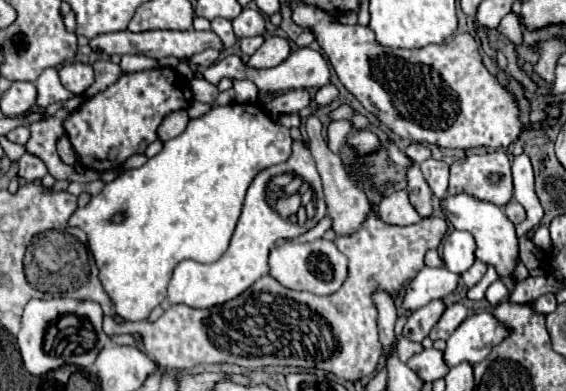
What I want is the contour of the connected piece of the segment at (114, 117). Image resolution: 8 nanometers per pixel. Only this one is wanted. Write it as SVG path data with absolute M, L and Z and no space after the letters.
M156 68L134 74L122 74L118 82L108 86L104 92L86 100L66 122L66 136L70 138L74 152L84 168L98 172L120 168L132 154L146 152L156 136L156 128L166 114L188 108L192 102L190 84L172 68Z

